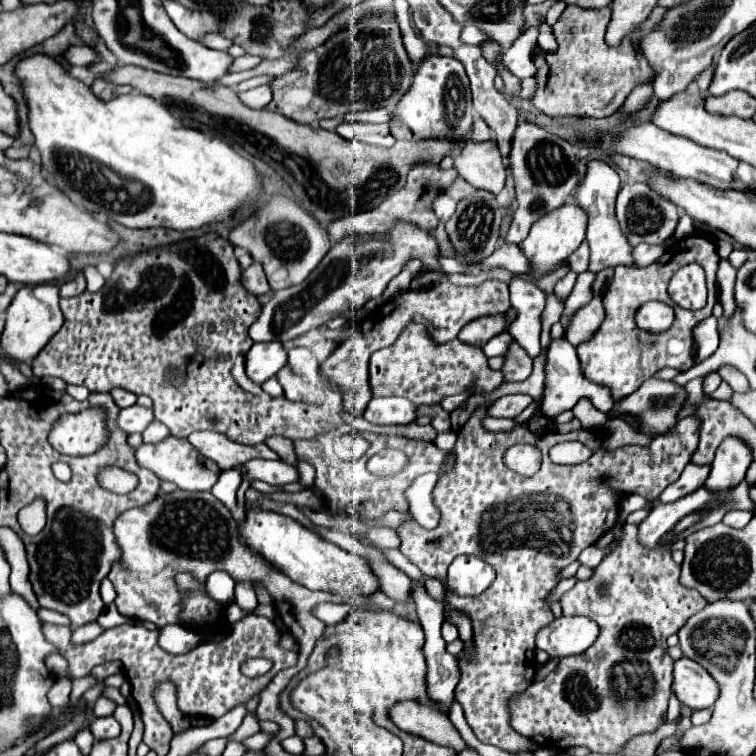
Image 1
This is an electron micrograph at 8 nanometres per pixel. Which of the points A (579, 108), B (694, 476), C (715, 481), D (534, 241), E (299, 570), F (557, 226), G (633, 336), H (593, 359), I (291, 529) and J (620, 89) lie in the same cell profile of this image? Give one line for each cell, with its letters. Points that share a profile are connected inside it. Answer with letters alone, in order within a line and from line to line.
A J
B
C
D F
E I
G H

